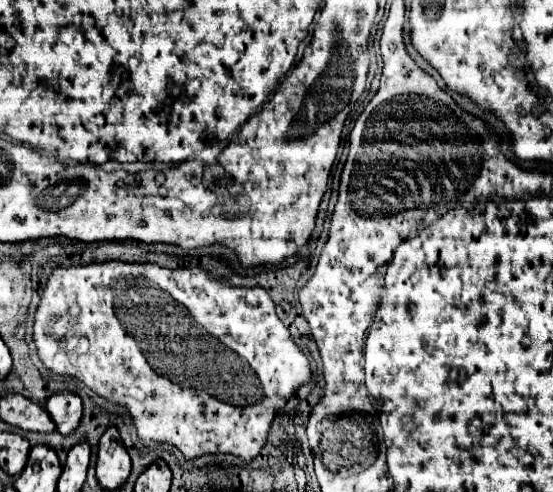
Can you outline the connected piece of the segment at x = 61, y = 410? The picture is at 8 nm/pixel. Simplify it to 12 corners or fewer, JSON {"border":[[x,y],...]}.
{"border":[[73,391],[51,393],[47,413],[57,429],[71,433],[81,419],[81,397]]}

